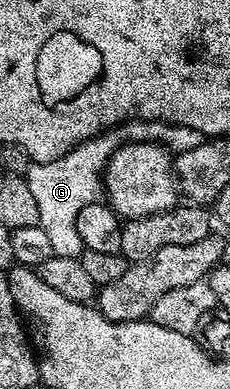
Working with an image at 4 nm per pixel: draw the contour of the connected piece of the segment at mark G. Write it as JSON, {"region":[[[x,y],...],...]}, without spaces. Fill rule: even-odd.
{"region":[[[127,121],[108,131],[103,131],[94,139],[89,139],[64,153],[51,163],[31,162],[26,170],[25,181],[28,189],[32,189],[32,197],[36,197],[36,209],[40,211],[38,226],[48,233],[48,241],[52,244],[55,255],[60,257],[79,258],[84,248],[80,235],[76,233],[76,217],[80,217],[80,209],[84,205],[99,202],[100,180],[106,170],[106,162],[124,143],[159,143],[173,154],[196,149],[205,143],[206,136],[198,129],[178,126],[175,123],[155,121]]]}

